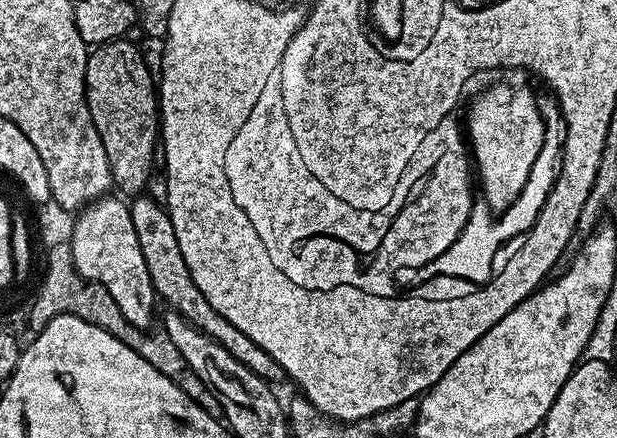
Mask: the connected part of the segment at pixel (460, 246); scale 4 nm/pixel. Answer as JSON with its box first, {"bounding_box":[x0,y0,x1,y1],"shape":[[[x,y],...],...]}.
{"bounding_box":[425,101,563,283],"shape":[[[543,101],[540,113],[545,120],[544,142],[541,146],[541,153],[537,155],[537,161],[533,163],[528,182],[521,189],[521,193],[513,199],[511,206],[498,215],[488,208],[487,202],[483,199],[476,200],[472,204],[471,214],[461,231],[461,235],[457,235],[457,239],[451,246],[441,255],[437,255],[437,259],[433,259],[425,267],[427,277],[437,275],[457,276],[461,280],[472,283],[486,282],[496,268],[497,258],[500,256],[499,248],[506,241],[513,240],[512,242],[514,242],[516,239],[522,238],[535,226],[537,215],[541,211],[549,191],[555,185],[557,175],[563,166],[563,146],[559,144],[559,127],[562,113],[555,113],[555,105],[551,105],[551,101]]]}

